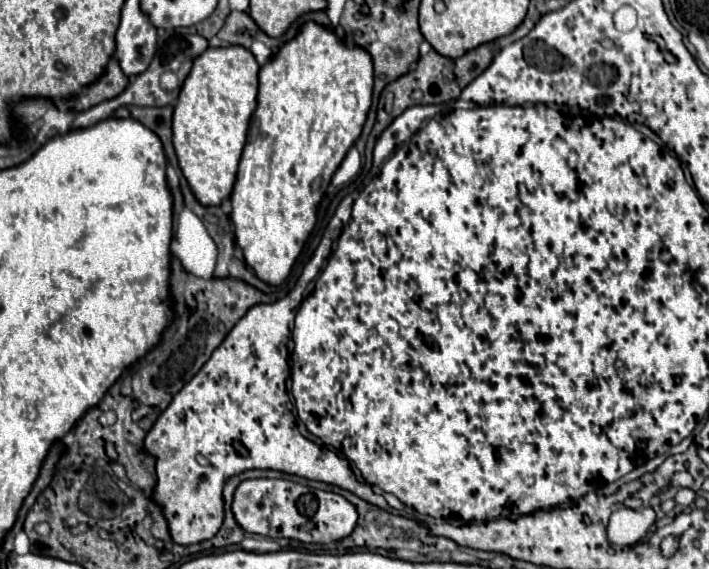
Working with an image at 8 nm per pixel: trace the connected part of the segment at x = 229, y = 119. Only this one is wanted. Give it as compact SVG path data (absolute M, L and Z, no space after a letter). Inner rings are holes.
M210 47L194 59L194 67L180 89L172 119L174 149L194 197L204 207L218 207L232 193L248 123L256 109L258 71L260 65L248 49Z

